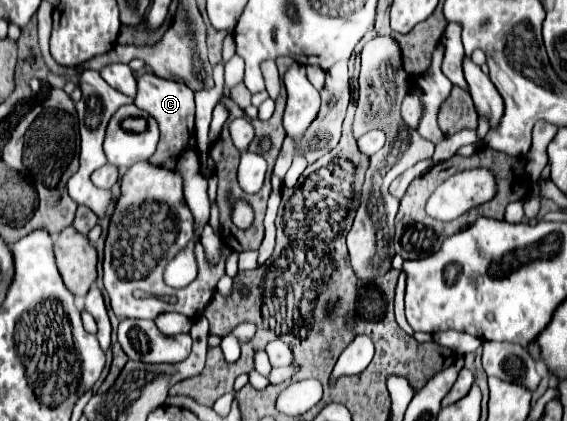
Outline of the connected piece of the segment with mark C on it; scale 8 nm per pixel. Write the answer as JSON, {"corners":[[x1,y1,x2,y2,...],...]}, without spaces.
{"corners":[[144,74,138,78,138,94,134,104,140,110,146,110,160,128,160,142,156,152,148,158,150,164,160,166,160,168,168,168,168,170,176,170,182,174,184,180,184,198,186,204,190,206,194,220,196,220,196,232,198,226,208,224,210,218,210,198,208,198,208,182,202,174,202,162,196,150,196,136,194,136,194,92,188,90,184,84,180,82,172,82,172,80,164,80,158,78,156,74]]}

